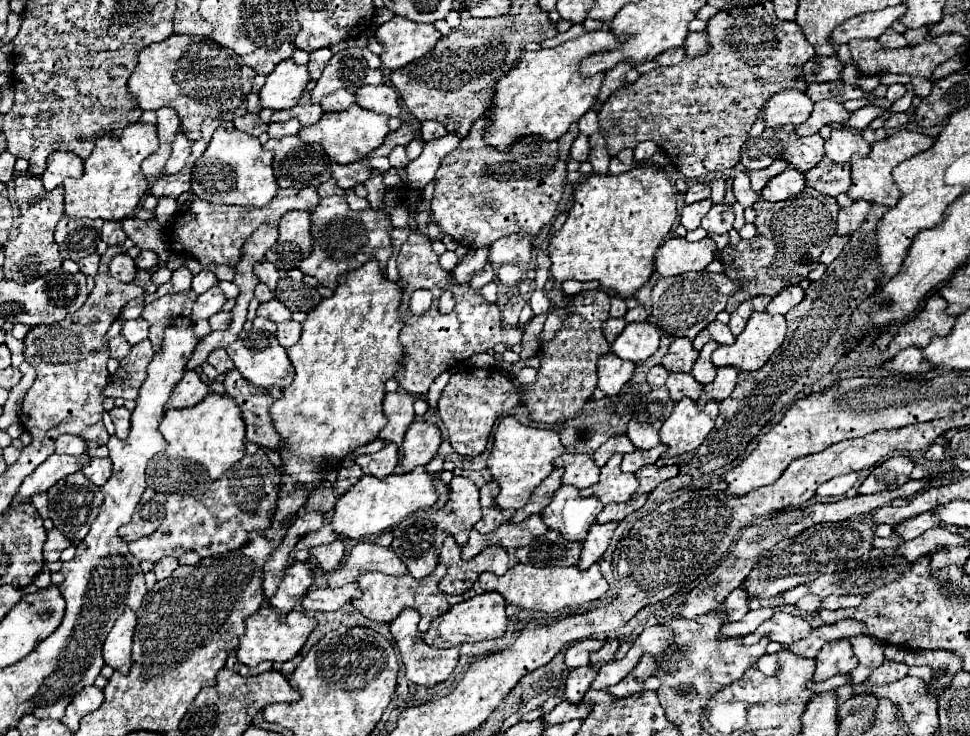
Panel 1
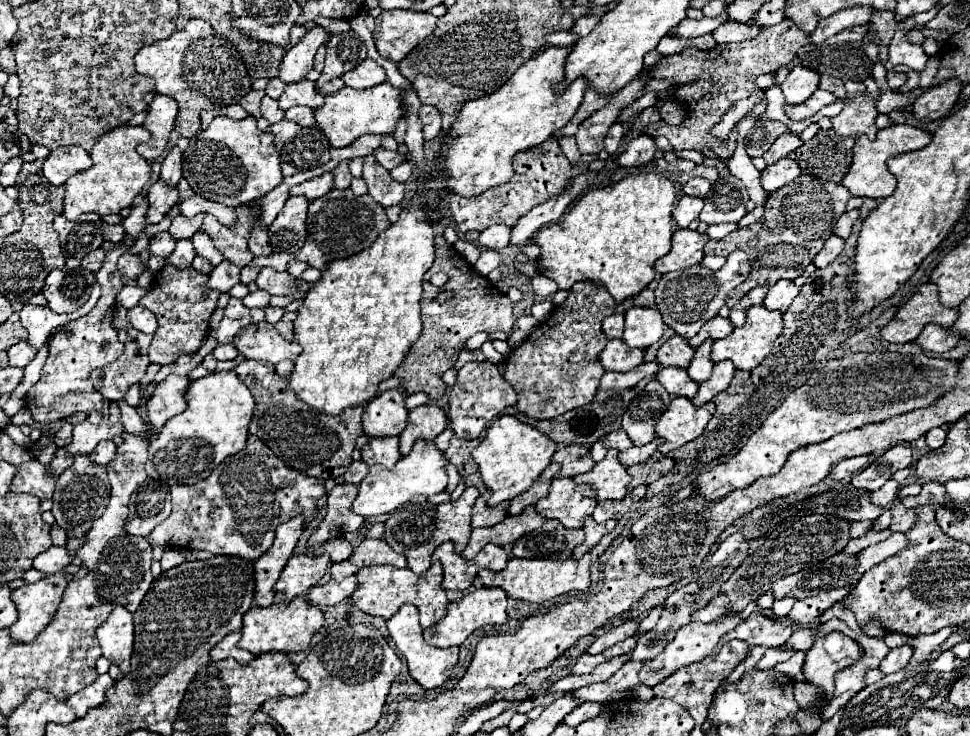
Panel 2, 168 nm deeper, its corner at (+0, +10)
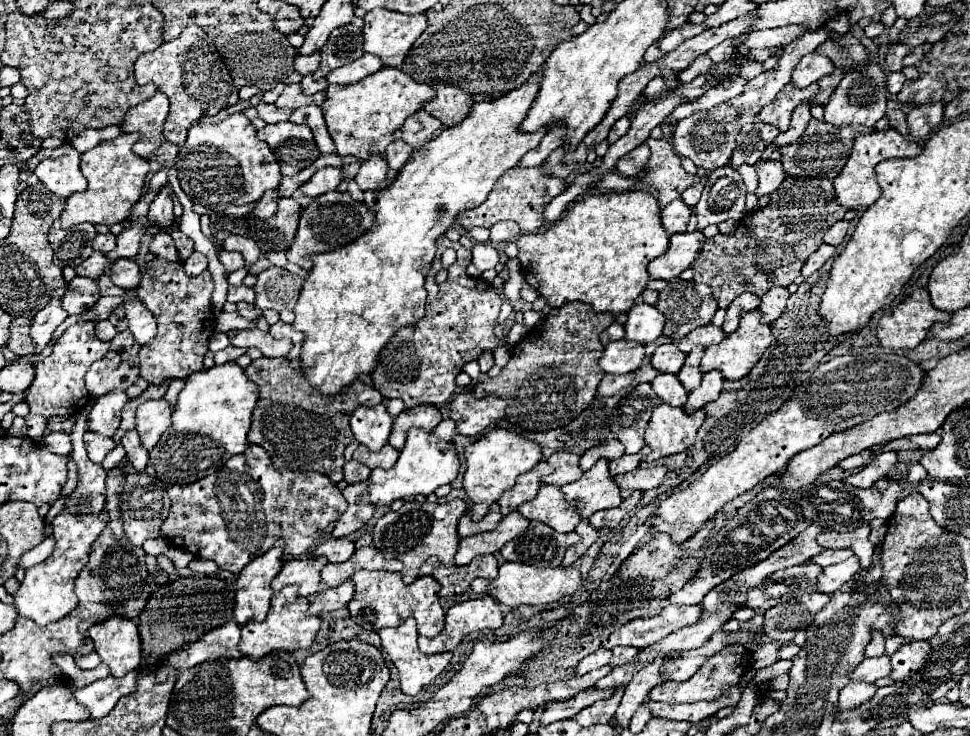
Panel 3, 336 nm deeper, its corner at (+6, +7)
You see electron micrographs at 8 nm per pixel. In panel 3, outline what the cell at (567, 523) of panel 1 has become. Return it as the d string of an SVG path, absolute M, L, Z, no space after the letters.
M542 486L534 500L518 508L520 514L528 520L538 520L552 526L556 532L572 532L580 518L572 502L564 500L564 494L556 486Z

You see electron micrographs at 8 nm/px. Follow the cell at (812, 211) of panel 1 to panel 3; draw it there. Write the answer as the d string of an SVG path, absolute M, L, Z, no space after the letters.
M786 176L782 186L770 194L768 206L746 214L734 234L706 238L698 258L692 262L694 280L712 286L720 308L728 308L744 292L762 296L772 286L788 286L800 276L800 268L808 256L820 248L826 230L842 220L844 214L846 208L838 204L830 180Z

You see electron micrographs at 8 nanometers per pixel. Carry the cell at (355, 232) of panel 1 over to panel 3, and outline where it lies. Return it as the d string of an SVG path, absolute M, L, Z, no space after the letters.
M326 192L318 198L314 198L300 216L296 238L288 250L288 260L310 270L312 268L312 254L332 252L338 248L344 248L346 244L354 242L362 234L366 234L374 226L374 214L368 210L364 202L354 202L348 192Z

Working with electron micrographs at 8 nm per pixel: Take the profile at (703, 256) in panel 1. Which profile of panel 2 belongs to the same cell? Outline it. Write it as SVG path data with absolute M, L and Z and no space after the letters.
M678 229L672 237L672 249L668 255L664 255L660 261L654 263L656 273L670 273L670 271L680 271L688 269L696 263L702 261L704 257L704 243L710 237L706 233L698 233L692 229Z

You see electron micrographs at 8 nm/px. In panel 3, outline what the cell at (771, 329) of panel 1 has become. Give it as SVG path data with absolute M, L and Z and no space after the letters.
M754 310L754 312L746 312L740 318L740 326L736 332L728 334L720 344L706 348L704 358L700 362L700 370L702 372L710 372L710 370L720 370L722 376L726 380L740 380L744 378L760 360L760 356L764 354L764 350L772 344L772 328L770 324L762 322L762 312Z

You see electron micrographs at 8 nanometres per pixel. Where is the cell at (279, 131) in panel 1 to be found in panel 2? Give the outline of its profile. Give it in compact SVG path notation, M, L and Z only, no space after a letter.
M302 105L290 107L286 111L286 119L296 121L298 125L304 125L304 127L318 127L318 123L314 119L314 109L310 109L310 107L302 107Z

